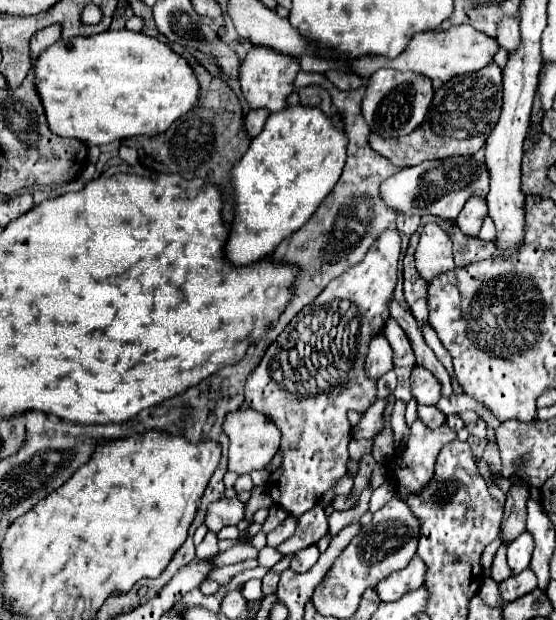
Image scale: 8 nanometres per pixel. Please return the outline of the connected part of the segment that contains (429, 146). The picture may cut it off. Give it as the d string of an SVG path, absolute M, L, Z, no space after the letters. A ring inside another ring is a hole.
M489 63L479 73L453 77L441 89L437 89L431 111L427 113L423 125L415 129L415 133L395 139L371 135L371 147L397 167L411 167L427 159L443 159L451 155L475 155L487 141L487 133L491 133L495 121L499 121L501 105L501 69L495 63Z

